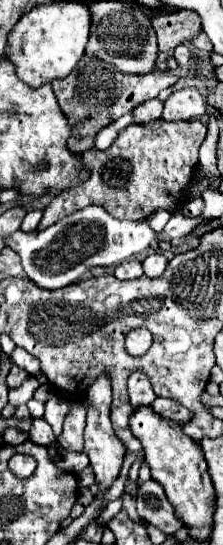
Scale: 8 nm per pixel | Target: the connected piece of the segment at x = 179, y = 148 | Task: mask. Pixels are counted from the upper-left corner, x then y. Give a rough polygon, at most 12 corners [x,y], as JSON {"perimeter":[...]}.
{"perimeter":[[199,120],[129,124],[39,228],[89,206],[143,220],[181,204]]}

